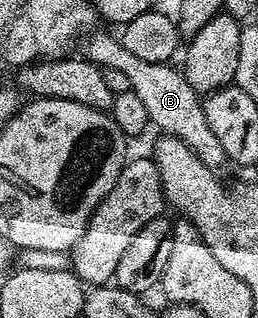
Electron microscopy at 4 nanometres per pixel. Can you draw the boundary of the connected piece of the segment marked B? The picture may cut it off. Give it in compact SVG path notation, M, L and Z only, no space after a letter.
M92 31L84 41L86 59L101 68L113 68L123 71L129 76L131 91L137 94L137 98L145 105L151 118L151 124L158 127L164 135L177 137L185 142L203 162L213 169L220 169L221 164L226 163L226 155L221 147L221 142L217 136L209 130L209 124L204 116L204 108L200 95L189 86L189 82L177 69L170 63L149 63L135 57L134 54L126 50L122 39L119 39L107 32Z

